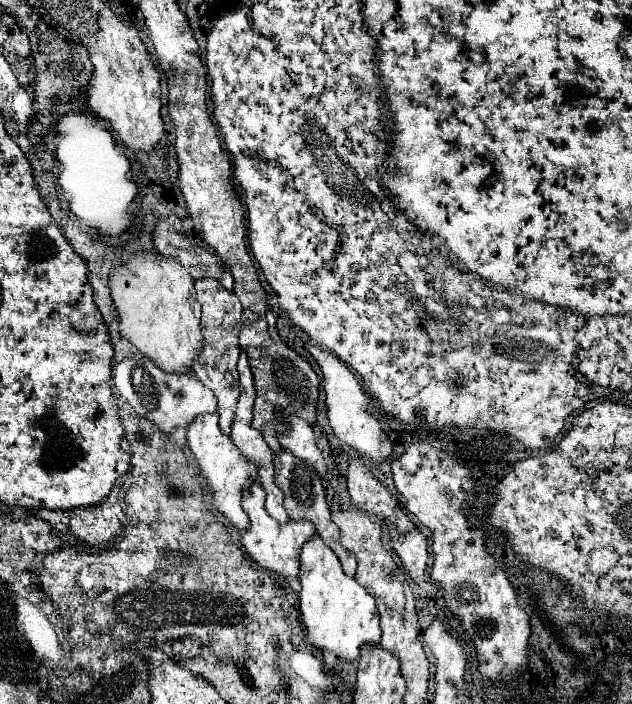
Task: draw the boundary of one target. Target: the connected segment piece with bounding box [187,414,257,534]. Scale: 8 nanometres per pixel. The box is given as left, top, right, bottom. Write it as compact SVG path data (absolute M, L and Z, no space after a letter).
M219 414L197 416L195 422L187 428L187 446L199 464L201 476L207 480L213 508L217 512L221 512L237 532L241 532L241 534L247 532L249 518L241 508L241 494L245 488L249 488L257 480L257 468L251 462L247 462L239 454L239 450L231 442L231 438L219 430Z

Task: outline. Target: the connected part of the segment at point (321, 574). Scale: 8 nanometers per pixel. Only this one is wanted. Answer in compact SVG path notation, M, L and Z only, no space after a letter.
M317 534L311 536L311 540L303 546L299 580L301 620L307 628L307 640L313 648L333 652L345 662L357 662L361 646L379 644L381 628L375 598L355 578L349 578L343 572L333 550L319 540Z

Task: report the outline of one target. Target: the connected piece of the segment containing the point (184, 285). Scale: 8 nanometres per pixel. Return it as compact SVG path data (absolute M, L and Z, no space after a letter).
M137 252L129 264L123 264L117 270L113 270L111 296L121 316L119 330L123 338L127 338L143 356L155 360L155 364L159 364L159 368L163 368L165 372L191 372L191 364L203 344L203 334L199 326L201 306L195 296L191 274L177 260L155 256L149 252Z

